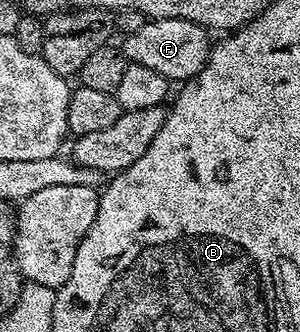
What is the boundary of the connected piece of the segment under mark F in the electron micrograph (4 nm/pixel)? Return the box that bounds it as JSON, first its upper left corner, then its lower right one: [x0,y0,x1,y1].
[122,19,210,81]

